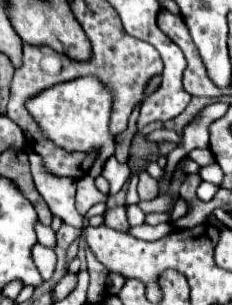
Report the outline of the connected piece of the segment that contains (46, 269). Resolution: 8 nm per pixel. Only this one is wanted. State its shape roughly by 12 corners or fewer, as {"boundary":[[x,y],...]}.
{"boundary":[[43,244],[33,246],[33,260],[43,280],[54,273],[57,257]]}

